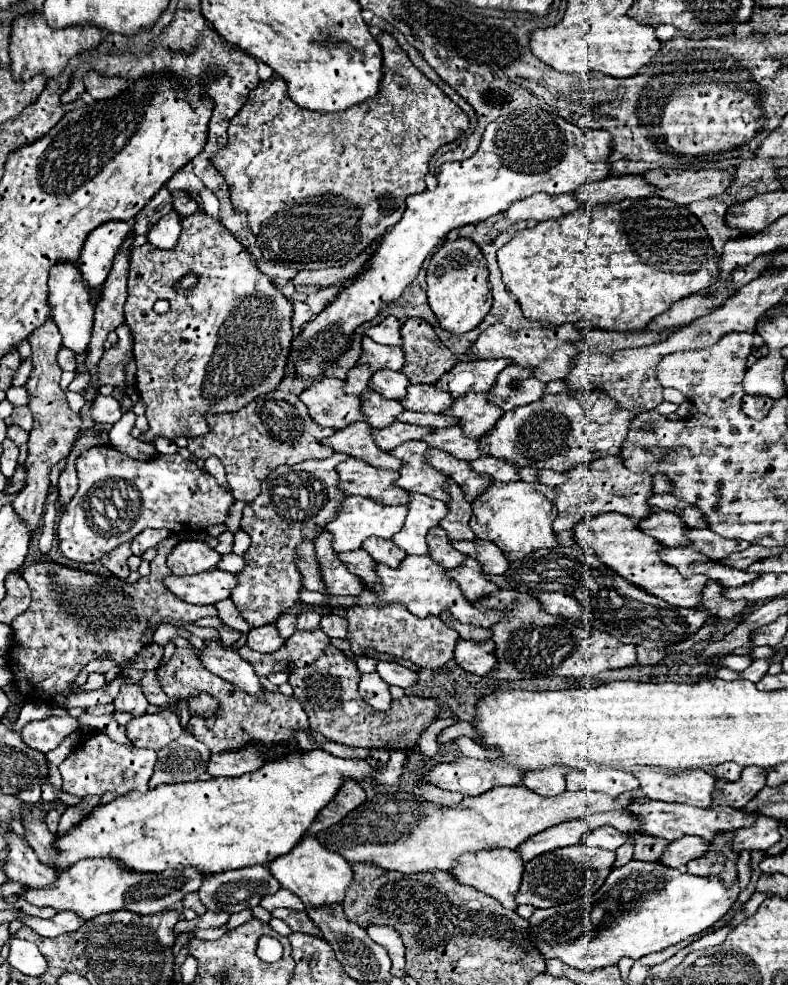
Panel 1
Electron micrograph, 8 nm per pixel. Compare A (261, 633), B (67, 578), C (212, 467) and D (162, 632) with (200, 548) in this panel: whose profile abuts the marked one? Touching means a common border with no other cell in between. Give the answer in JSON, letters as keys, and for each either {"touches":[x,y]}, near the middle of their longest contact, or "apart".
{"A":"apart","B":{"touches":[167,557]},"C":"apart","D":"apart"}

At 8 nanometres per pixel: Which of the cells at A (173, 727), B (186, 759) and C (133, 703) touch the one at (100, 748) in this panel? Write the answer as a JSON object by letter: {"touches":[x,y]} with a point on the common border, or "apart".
{"A":{"touches":[146,748]},"B":{"touches":[153,769]},"C":"apart"}

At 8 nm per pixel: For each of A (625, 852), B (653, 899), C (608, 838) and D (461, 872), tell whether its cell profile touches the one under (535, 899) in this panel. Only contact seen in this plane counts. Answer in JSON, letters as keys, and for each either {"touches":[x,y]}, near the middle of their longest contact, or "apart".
{"A":{"touches":[615,859]},"B":{"touches":[577,899]},"C":{"touches":[597,846]},"D":{"touches":[520,884]}}

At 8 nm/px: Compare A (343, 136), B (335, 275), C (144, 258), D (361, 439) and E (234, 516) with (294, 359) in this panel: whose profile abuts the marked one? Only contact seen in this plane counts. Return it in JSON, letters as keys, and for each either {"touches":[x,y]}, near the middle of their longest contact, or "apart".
{"A":{"touches":[402,212]},"B":{"touches":[366,260]},"C":{"touches":[288,354]},"D":"apart","E":"apart"}

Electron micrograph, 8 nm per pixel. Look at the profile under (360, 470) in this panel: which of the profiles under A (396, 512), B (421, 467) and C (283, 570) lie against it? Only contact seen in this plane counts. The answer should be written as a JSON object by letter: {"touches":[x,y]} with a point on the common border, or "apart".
{"A":{"touches":[376,500]},"B":{"touches":[399,485]},"C":{"touches":[339,477]}}

